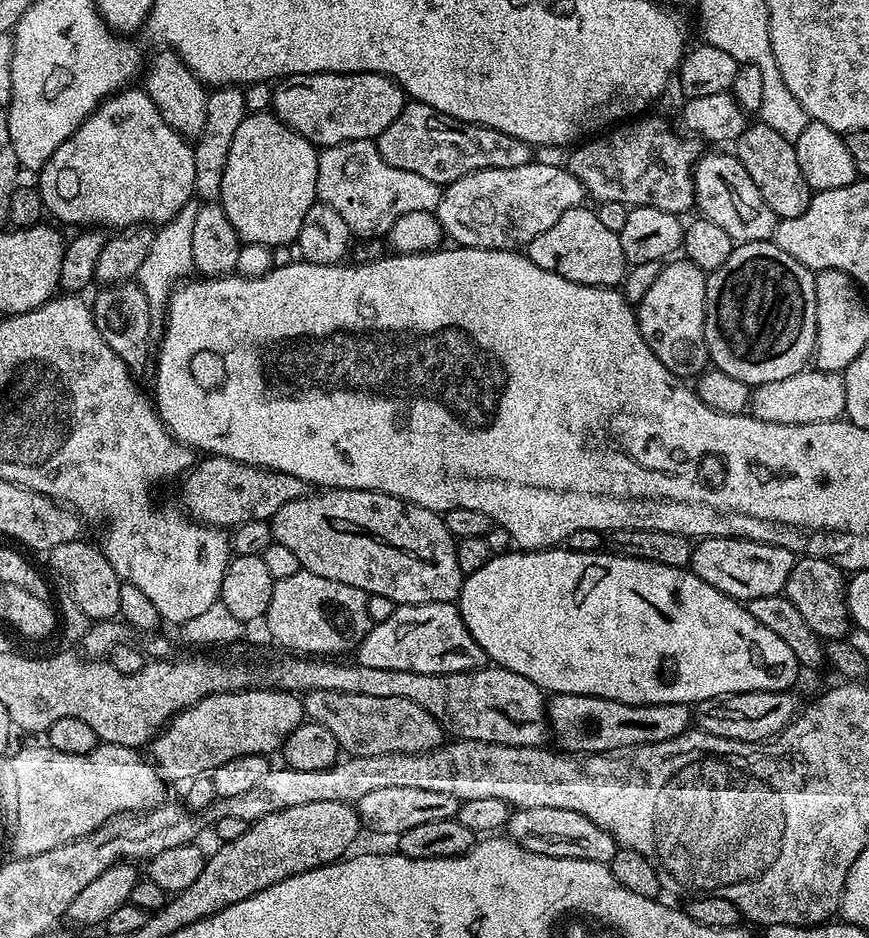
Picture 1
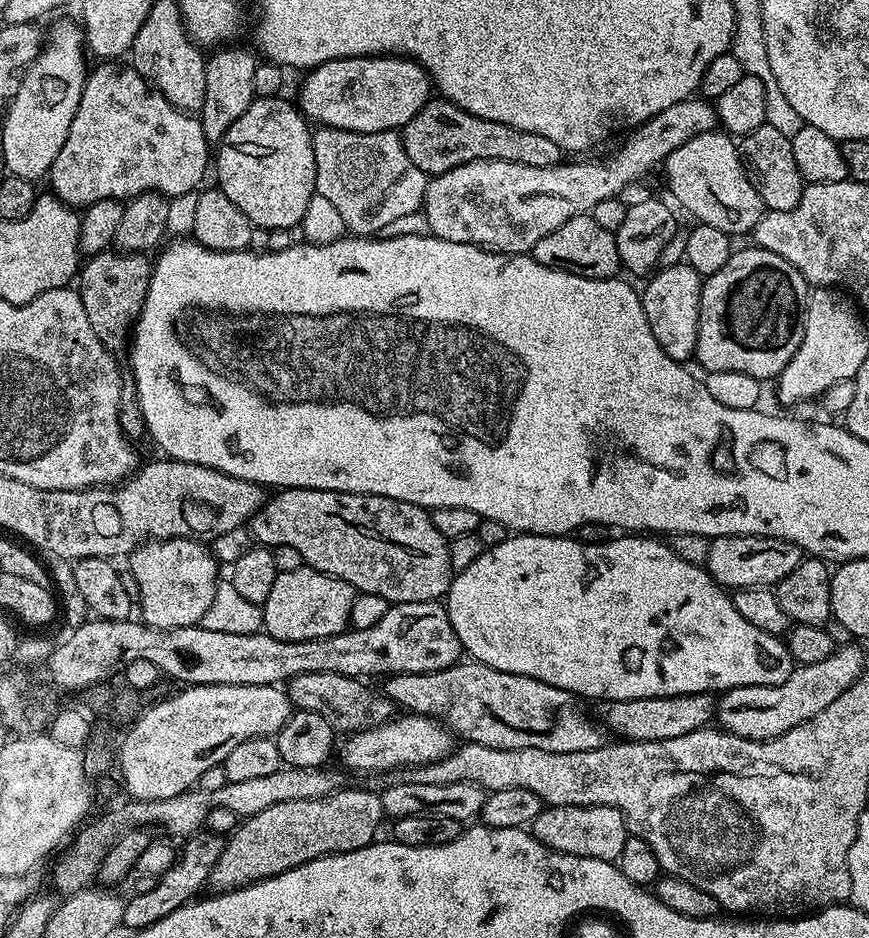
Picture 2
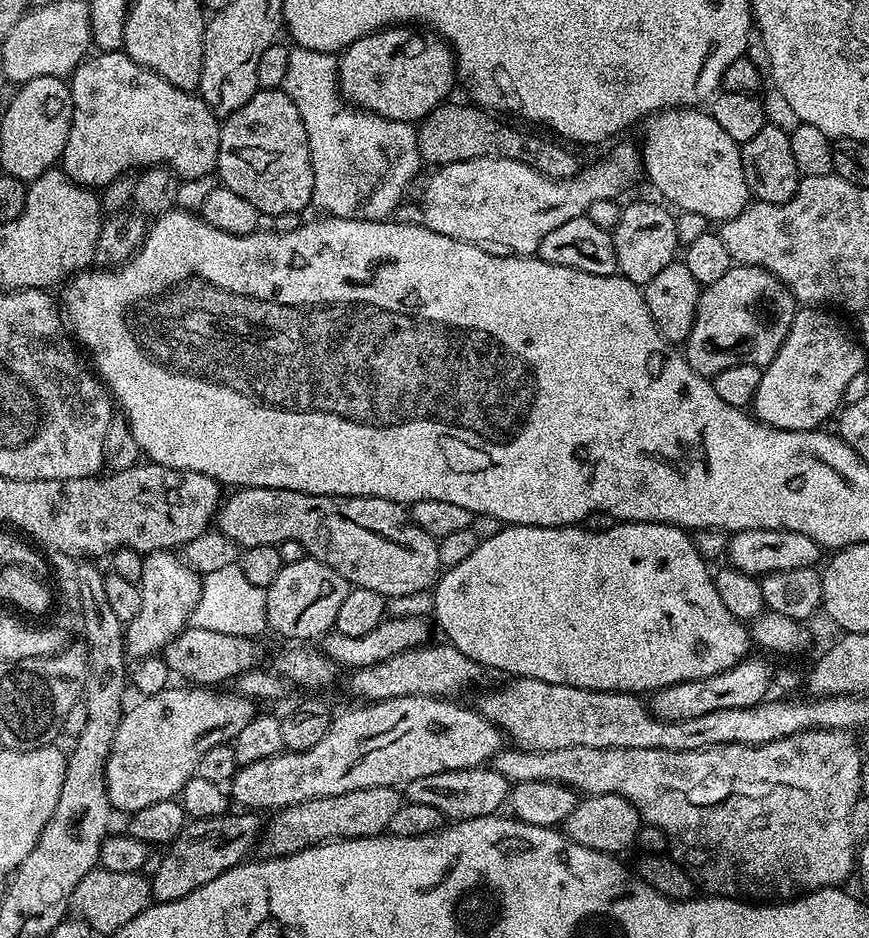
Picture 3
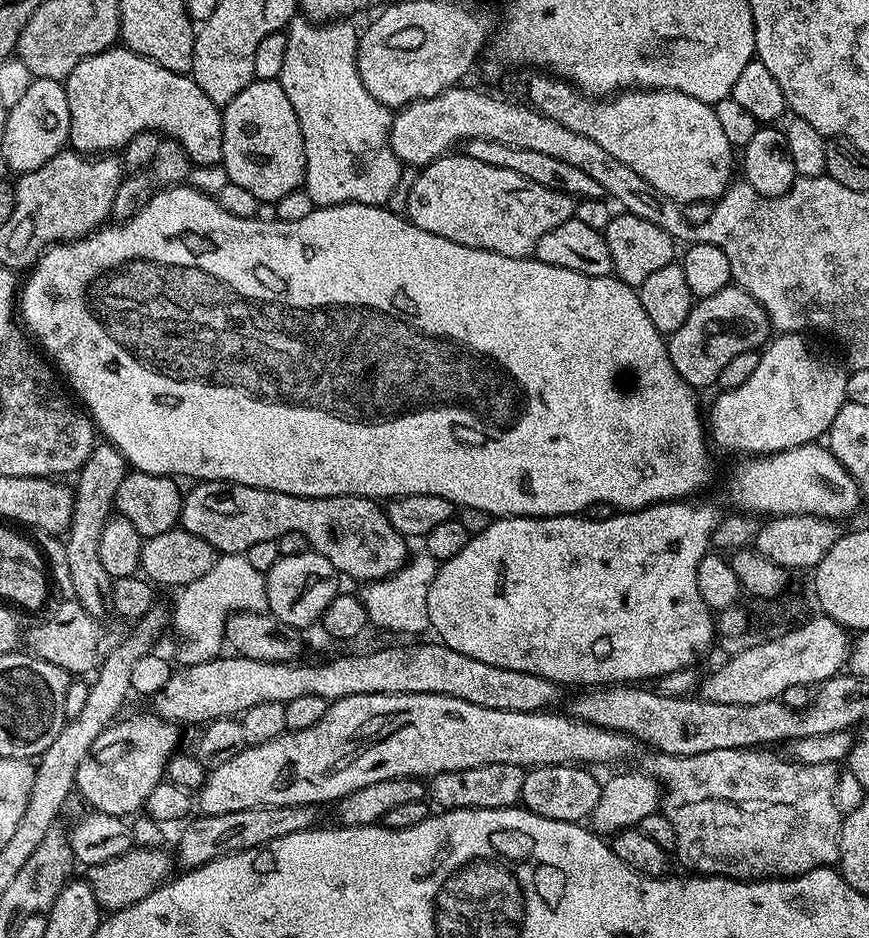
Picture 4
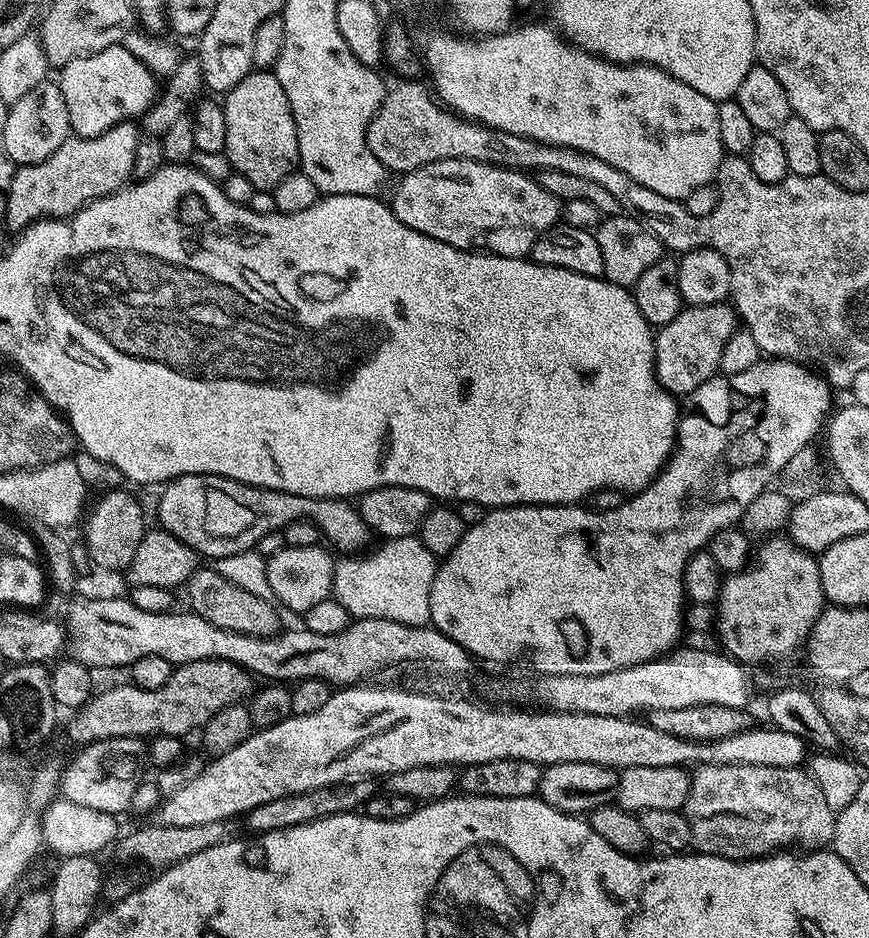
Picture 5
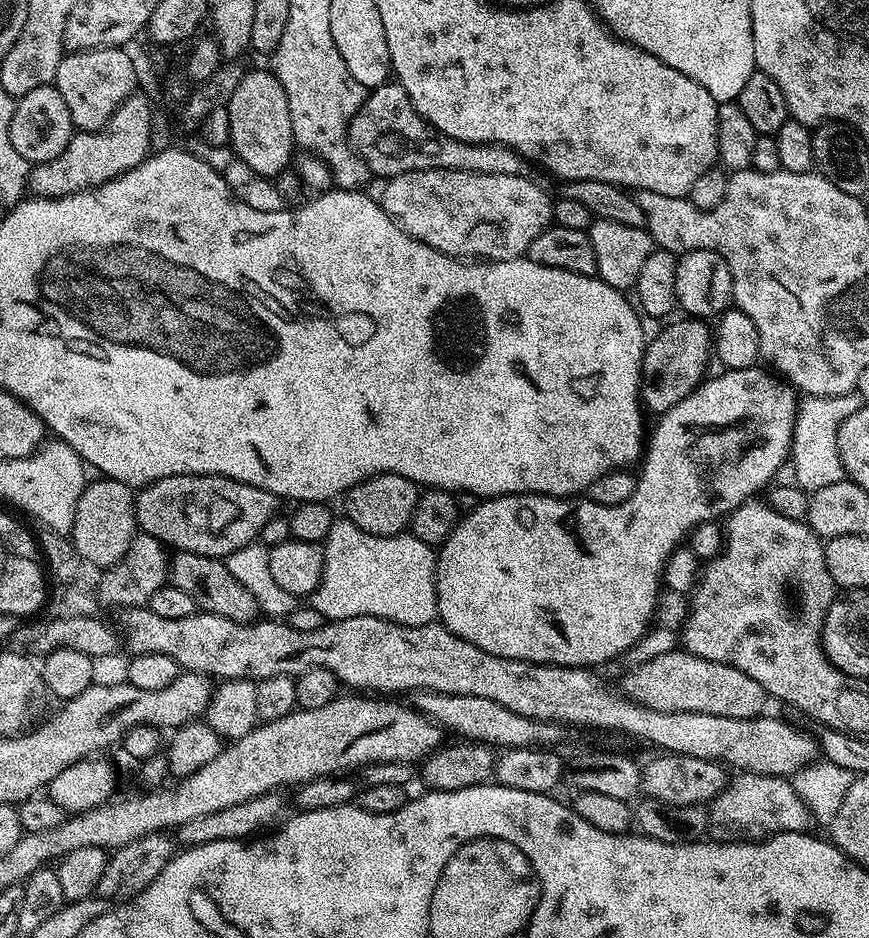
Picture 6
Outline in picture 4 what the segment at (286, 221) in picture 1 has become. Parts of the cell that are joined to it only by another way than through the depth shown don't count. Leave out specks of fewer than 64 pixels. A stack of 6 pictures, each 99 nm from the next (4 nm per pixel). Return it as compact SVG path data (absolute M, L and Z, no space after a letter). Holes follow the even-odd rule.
M253 79L252 83L242 90L230 103L223 105L224 133L222 134L222 165L231 183L242 186L253 194L259 202L281 202L295 188L299 189L304 182L306 154L302 142L302 130L286 90L282 90L279 80Z

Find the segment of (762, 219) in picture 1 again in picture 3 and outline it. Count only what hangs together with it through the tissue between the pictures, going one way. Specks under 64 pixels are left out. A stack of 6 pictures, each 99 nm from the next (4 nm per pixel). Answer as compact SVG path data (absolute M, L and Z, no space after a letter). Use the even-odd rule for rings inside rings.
M696 106L669 108L655 113L643 125L644 140L648 143L642 148L644 172L646 180L648 176L649 182L665 196L663 199L669 205L677 204L675 207L681 212L694 210L694 214L706 214L710 222L723 222L742 214L750 203L743 160L740 157L741 145L736 144L734 138L730 138L730 134L726 134L726 130L718 126L718 122L714 122L712 115L707 111L700 111L704 110Z

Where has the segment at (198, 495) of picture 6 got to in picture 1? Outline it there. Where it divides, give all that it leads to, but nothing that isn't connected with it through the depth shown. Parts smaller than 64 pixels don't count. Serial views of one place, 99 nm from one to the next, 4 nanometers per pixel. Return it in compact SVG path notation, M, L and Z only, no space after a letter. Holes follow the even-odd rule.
M329 488L298 498L294 502L286 502L278 514L274 514L270 521L272 539L275 543L288 547L298 557L301 569L310 574L318 574L318 578L330 578L330 582L346 582L346 586L354 586L367 592L369 596L390 598L397 606L402 604L451 604L459 601L460 587L464 584L464 572L458 570L458 554L456 553L456 537L446 530L446 522L439 512L431 512L422 506L412 504L397 496L385 492L371 492L370 490L354 490L353 488Z

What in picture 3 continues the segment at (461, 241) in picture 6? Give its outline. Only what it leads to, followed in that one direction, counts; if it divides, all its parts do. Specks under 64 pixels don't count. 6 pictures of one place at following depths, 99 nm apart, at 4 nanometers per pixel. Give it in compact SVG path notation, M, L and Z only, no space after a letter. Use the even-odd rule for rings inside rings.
M632 144L611 145L612 153L597 164L581 167L576 175L565 180L546 178L536 168L506 158L474 158L466 162L442 164L428 180L424 188L423 225L446 238L461 240L478 246L495 256L532 256L538 250L542 238L557 226L585 215L593 202L616 200L644 172L644 161L639 147Z

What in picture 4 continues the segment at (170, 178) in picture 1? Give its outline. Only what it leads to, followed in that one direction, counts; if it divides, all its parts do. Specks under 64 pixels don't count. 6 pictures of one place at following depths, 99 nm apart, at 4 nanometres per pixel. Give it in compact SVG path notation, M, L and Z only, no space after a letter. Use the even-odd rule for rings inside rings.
M113 46L78 62L63 85L70 106L68 144L77 152L112 154L125 148L136 134L157 131L176 139L185 148L193 165L219 165L222 161L224 118L221 109L202 94L202 86L193 82L191 75L166 70L166 66L158 66L158 62L148 56L140 56L123 46Z

